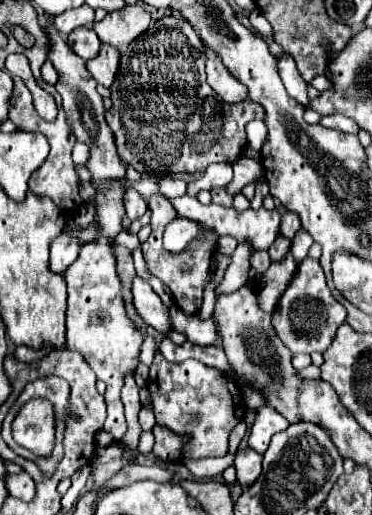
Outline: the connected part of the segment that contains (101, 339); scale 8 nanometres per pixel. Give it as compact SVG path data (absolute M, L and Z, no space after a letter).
M112 184L110 190L96 196L98 210L96 222L102 228L102 238L98 242L90 242L82 246L78 260L66 270L64 278L68 284L68 310L66 310L66 346L78 350L94 374L106 382L106 406L108 406L108 420L104 430L112 434L114 442L118 444L126 432L124 420L124 406L120 402L120 388L124 374L136 370L140 362L140 346L144 342L144 332L136 330L136 326L128 320L122 304L122 290L120 280L116 276L116 260L110 248L110 236L122 230L122 204L124 188L120 184Z

